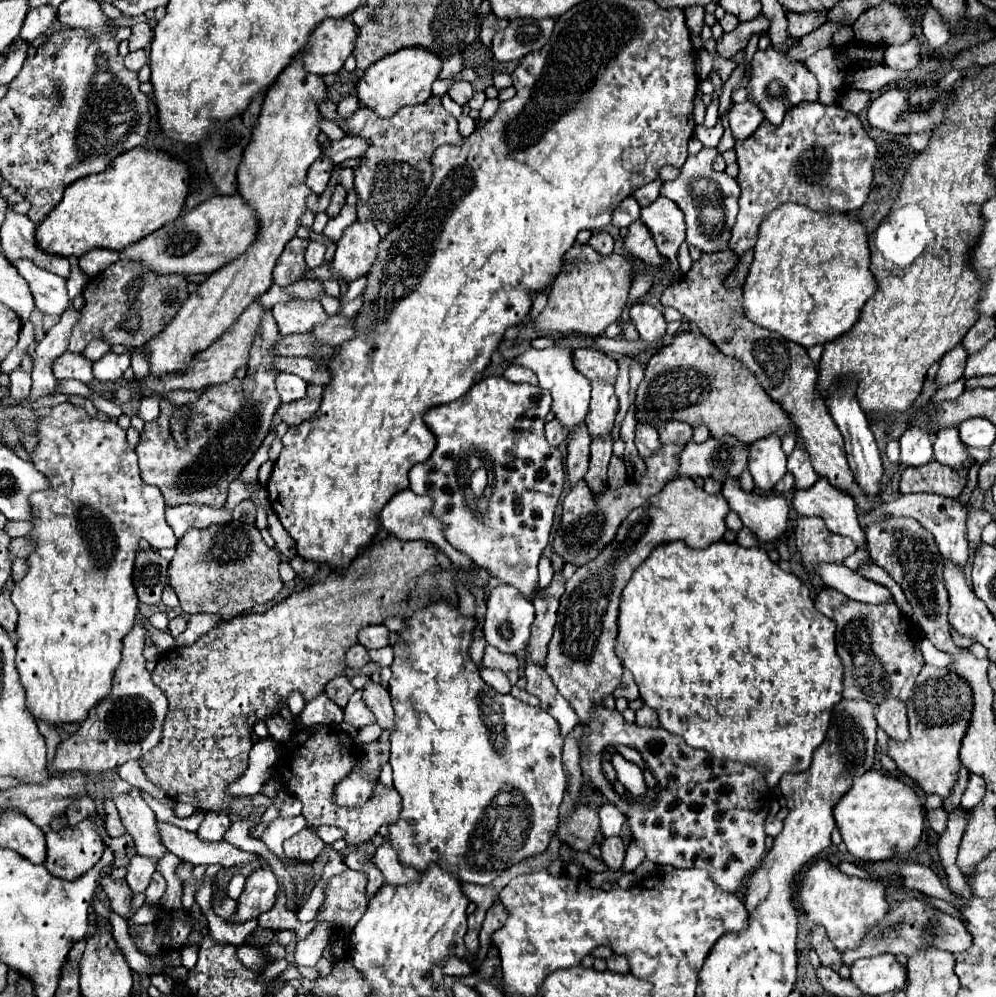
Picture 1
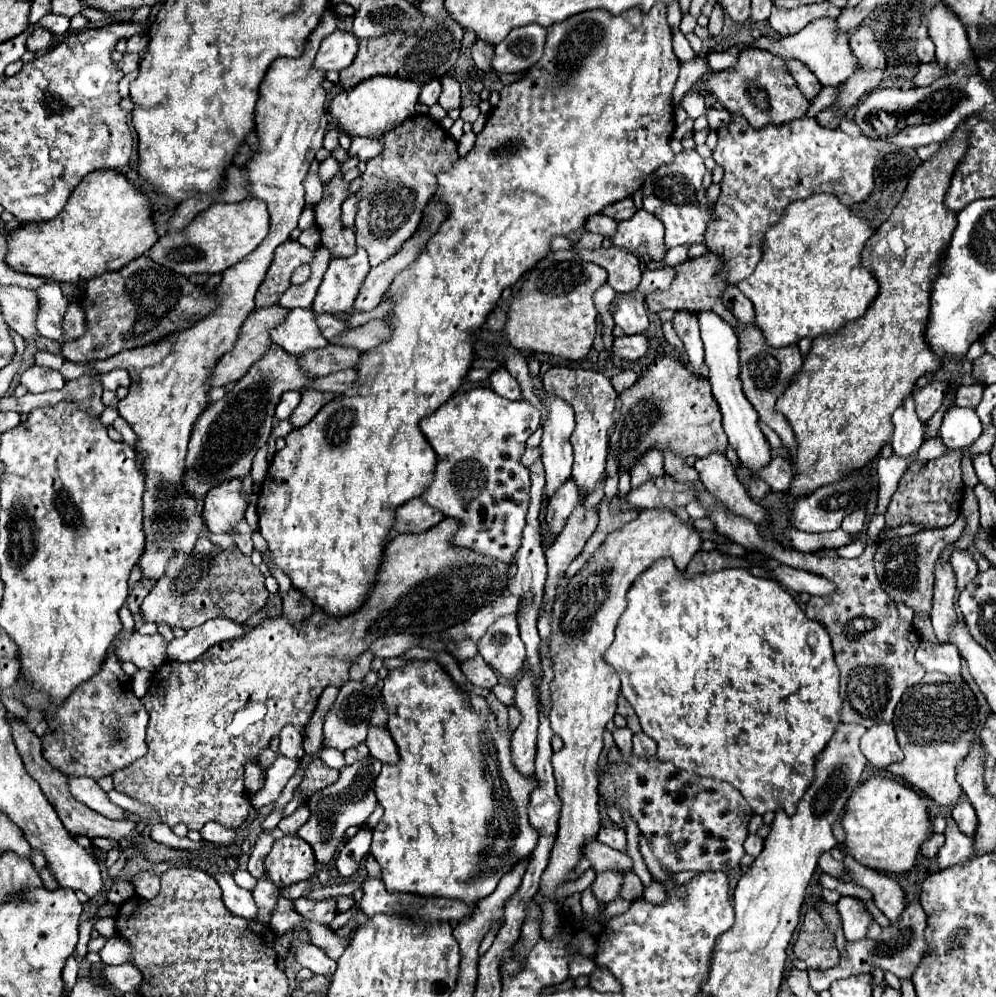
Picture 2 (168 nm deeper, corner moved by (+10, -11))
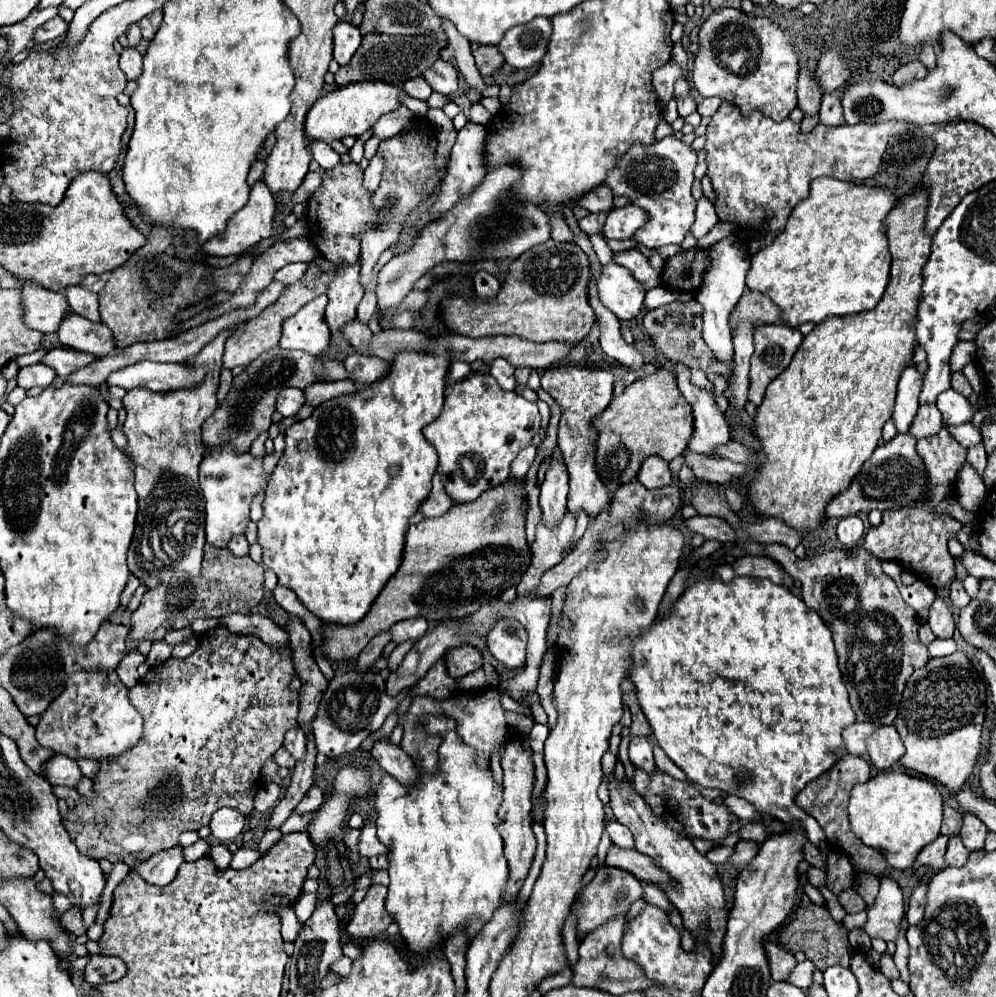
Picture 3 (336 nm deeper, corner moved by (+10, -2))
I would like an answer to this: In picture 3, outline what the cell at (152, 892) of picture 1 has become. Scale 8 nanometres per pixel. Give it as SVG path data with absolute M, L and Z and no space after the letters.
M174 846L170 850L162 850L148 858L146 862L140 862L140 866L134 866L134 870L144 878L148 884L154 886L166 886L174 880L178 866L184 862L182 848Z

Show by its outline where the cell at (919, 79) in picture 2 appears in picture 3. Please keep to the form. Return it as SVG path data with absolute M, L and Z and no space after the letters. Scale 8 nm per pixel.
M914 60L914 62L908 62L904 66L900 66L894 76L892 76L892 84L906 84L910 80L918 80L918 78L924 78L924 74L928 72L928 68L920 62L920 60Z

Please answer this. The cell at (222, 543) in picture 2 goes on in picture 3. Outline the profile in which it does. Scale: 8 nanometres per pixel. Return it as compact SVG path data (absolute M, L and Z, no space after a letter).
M236 536L232 538L232 542L228 542L228 550L234 554L234 556L244 556L248 554L248 542L246 542L246 536Z

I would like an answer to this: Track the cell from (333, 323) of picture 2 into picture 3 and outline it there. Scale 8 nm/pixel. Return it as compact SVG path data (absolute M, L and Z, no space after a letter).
M354 318L352 322L348 322L348 326L344 326L342 334L344 334L344 340L348 340L358 352L364 350L366 344L368 344L368 340L372 338L370 328L366 324L362 324L358 318Z

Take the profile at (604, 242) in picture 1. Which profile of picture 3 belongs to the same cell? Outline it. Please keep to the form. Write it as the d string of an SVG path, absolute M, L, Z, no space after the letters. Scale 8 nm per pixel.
M600 212L600 214L588 214L586 218L578 220L578 226L580 226L580 230L586 232L588 236L590 236L590 234L602 234L604 220L606 220L606 214L604 214L604 212Z

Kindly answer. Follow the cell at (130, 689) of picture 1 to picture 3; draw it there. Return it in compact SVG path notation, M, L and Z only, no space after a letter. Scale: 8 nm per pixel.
M80 670L68 678L62 694L48 706L36 726L40 746L64 754L72 760L90 758L106 760L120 756L136 746L142 738L140 712L130 704L128 686L118 678L116 670Z

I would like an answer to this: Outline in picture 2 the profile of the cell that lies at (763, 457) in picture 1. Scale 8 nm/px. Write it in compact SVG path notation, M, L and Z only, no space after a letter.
M700 311L698 313L698 325L700 325L700 337L704 343L704 351L706 351L704 363L710 369L708 381L712 387L712 395L720 407L720 413L722 413L724 431L728 435L730 445L736 449L740 461L754 475L760 467L764 467L770 461L770 447L768 447L768 441L764 439L762 431L758 429L758 415L756 415L752 403L748 403L748 399L742 393L742 381L740 381L740 369L738 369L740 367L738 337L736 337L732 325L728 325L714 311Z

